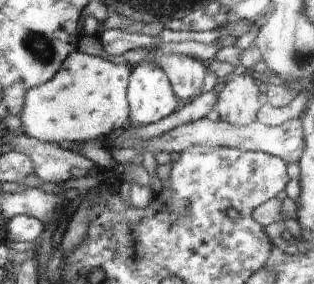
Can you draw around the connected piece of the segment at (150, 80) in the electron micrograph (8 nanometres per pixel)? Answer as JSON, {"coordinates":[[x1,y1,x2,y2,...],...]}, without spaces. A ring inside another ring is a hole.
{"coordinates":[[142,62,131,69,127,100,130,122,140,126,160,121,181,105,167,73,156,62]]}

